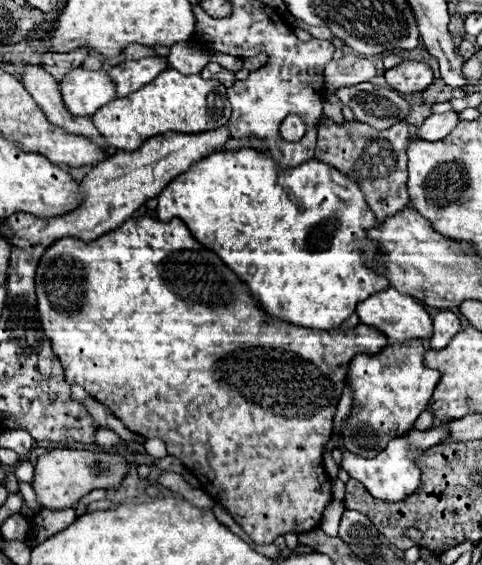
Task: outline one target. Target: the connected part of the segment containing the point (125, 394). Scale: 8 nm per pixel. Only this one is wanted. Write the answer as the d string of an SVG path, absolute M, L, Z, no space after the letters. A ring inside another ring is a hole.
M133 216L123 222L119 228L99 236L95 242L85 244L73 238L61 238L53 242L47 252L41 256L35 274L35 290L37 290L37 310L41 328L51 340L53 352L59 356L67 384L77 384L85 388L91 396L95 396L101 404L105 404L131 432L137 432L145 438L161 438L167 444L167 452L177 456L185 468L201 482L201 488L219 504L223 504L235 522L247 532L247 536L255 544L271 544L277 536L287 532L309 532L321 524L323 510L333 500L331 494L331 478L323 466L325 444L333 434L333 416L337 410L337 402L341 398L341 390L347 380L349 362L355 354L367 352L375 354L389 340L371 326L359 324L346 332L337 329L309 330L299 328L281 320L263 320L263 312L257 302L251 298L247 286L235 276L235 296L233 296L233 272L215 256L211 250L203 248L187 230L187 226L173 218L169 222L155 220L151 216Z

